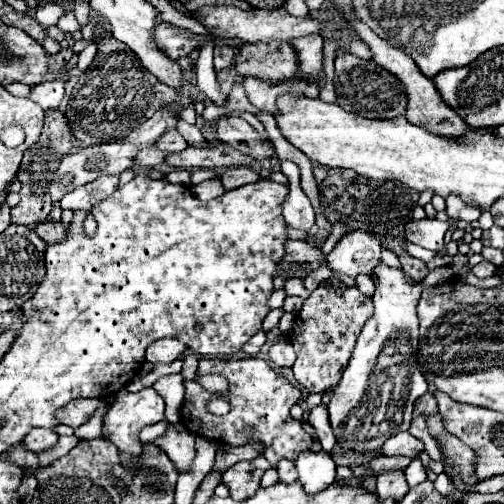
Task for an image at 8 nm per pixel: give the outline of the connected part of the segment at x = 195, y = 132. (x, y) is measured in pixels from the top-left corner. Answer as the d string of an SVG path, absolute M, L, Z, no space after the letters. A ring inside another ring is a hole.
M177 119L177 127L175 127L185 139L187 139L187 143L189 145L193 145L193 147L201 147L203 143L205 143L205 137L201 135L201 131L195 127L195 125L189 125L189 123L185 123L183 119Z

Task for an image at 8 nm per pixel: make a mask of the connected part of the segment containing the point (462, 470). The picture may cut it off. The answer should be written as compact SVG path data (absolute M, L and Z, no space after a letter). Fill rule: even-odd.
M439 413L427 415L427 427L431 437L439 443L439 449L443 454L442 462L445 464L444 473L451 479L459 475L467 487L475 487L477 483L481 483L481 479L477 479L475 475L477 453L473 453L459 437L445 429L445 423ZM452 462L455 466L450 465Z

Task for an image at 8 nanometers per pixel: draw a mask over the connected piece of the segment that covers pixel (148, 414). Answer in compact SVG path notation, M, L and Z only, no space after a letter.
M145 387L137 393L129 393L127 389L123 389L121 393L117 393L113 405L109 407L107 415L103 417L103 437L113 441L119 449L121 449L121 457L125 463L129 463L129 457L135 457L137 453L141 453L141 441L139 441L139 431L145 425L155 425L159 421L163 421L163 411L165 411L165 403L161 399L161 395L153 389L153 387Z

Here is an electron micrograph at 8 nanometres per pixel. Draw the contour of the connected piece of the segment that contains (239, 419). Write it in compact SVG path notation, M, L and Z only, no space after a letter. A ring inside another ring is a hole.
M245 357L245 359L201 359L197 375L207 373L221 373L229 381L229 393L227 401L231 403L231 411L227 415L213 415L207 409L209 399L213 397L209 391L205 391L195 379L185 381L185 401L181 405L181 425L199 437L225 443L225 445L245 445L253 439L263 443L267 449L261 453L271 467L277 467L281 459L295 461L301 451L307 451L313 443L311 435L303 429L301 421L291 417L291 407L299 403L301 391L291 385L277 369L273 369L267 361L259 357ZM243 427L255 427L255 435L251 439L245 437Z

